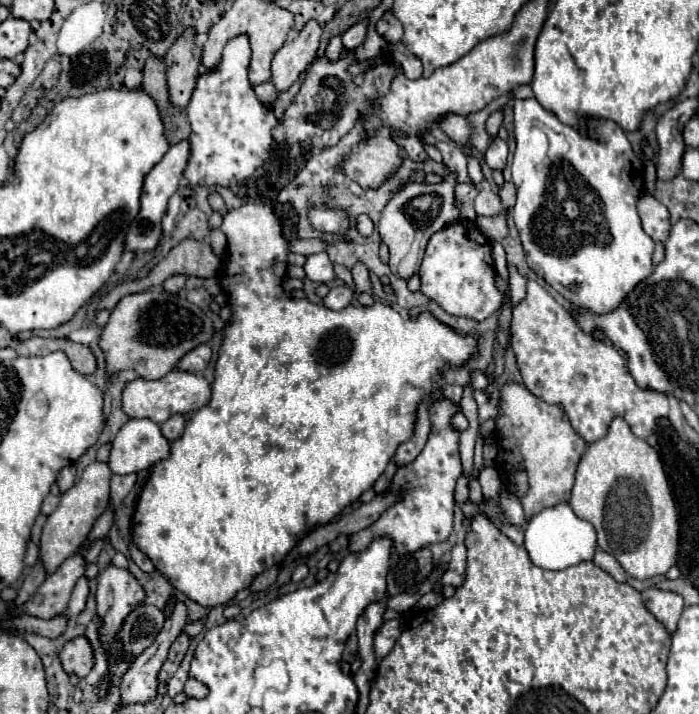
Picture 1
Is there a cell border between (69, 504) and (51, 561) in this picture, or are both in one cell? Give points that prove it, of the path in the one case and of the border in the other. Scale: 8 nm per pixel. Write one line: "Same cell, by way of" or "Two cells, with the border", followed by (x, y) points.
Same cell, by way of (58, 532)

